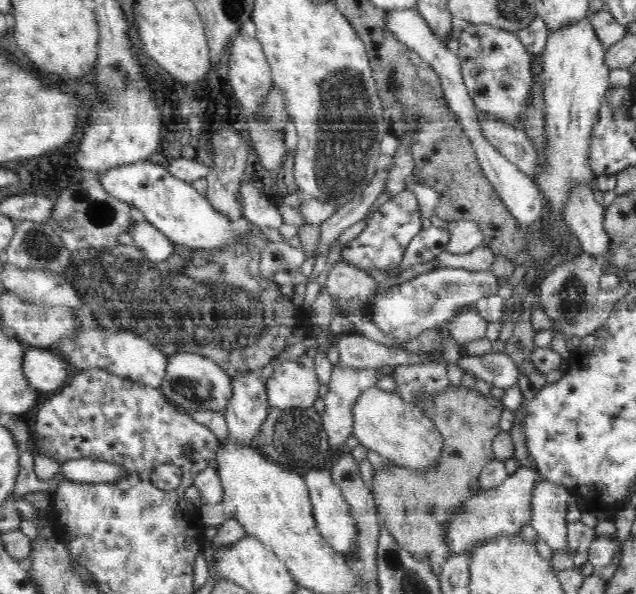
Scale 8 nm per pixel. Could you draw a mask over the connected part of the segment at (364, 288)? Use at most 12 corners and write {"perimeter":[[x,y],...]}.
{"perimeter":[[346,263],[331,265],[331,297],[369,299],[380,283]]}

